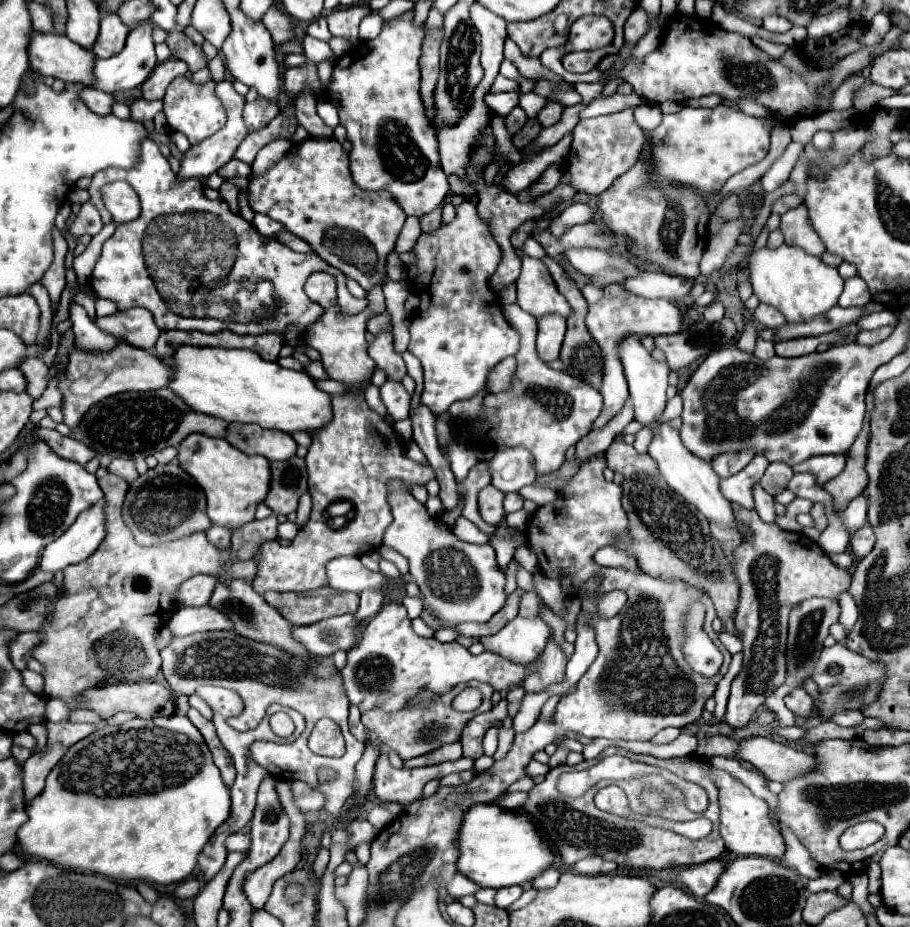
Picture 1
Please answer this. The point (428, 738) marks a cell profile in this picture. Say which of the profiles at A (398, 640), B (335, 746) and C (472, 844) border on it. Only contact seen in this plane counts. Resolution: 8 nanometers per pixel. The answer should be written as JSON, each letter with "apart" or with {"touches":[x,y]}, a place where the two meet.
{"A":{"touches":[457,685]},"B":"apart","C":"apart"}

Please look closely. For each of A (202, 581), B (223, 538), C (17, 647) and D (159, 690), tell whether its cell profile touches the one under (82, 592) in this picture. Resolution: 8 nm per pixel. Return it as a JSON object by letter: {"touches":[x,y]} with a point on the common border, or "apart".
{"A":{"touches":[191,577]},"B":{"touches":[214,545]},"C":{"touches":[38,644]},"D":{"touches":[111,684]}}

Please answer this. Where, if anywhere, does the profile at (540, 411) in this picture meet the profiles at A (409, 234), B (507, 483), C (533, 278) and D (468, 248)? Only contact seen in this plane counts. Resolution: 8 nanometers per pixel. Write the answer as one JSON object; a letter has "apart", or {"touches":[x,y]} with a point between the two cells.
{"A":"apart","B":{"touches":[525,448]},"C":{"touches":[525,311]},"D":{"touches":[512,327]}}

